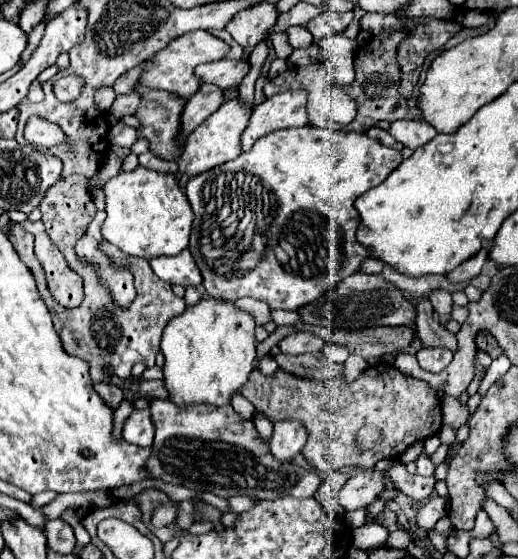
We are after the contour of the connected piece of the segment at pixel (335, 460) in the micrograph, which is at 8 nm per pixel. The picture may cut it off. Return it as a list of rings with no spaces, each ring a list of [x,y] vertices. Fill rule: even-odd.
[[[390,364],[370,366],[354,382],[346,384],[342,376],[330,380],[330,388],[322,380],[304,380],[276,370],[272,378],[266,378],[258,368],[250,374],[242,396],[250,400],[258,412],[270,422],[278,420],[300,420],[308,430],[308,442],[302,450],[306,462],[324,474],[360,466],[362,470],[372,468],[378,460],[398,460],[418,440],[434,436],[442,428],[442,402],[440,396],[422,380],[410,378]],[[362,426],[376,426],[384,432],[384,440],[372,450],[356,446],[354,436]]]

